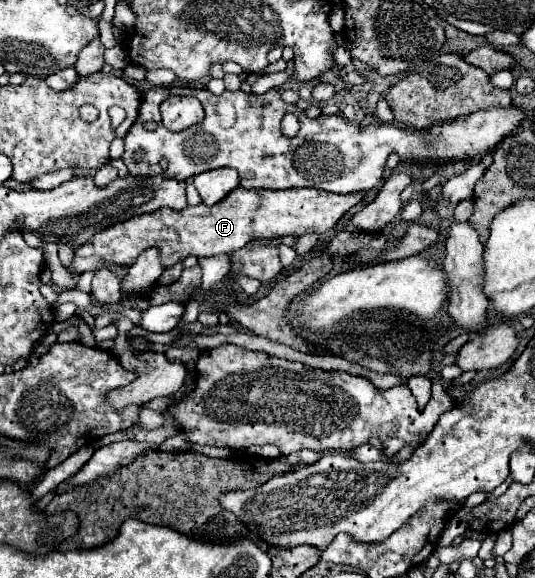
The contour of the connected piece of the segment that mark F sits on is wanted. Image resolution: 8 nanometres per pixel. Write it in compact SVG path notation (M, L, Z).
M236 187L226 199L208 207L204 203L196 207L186 207L174 211L162 207L152 213L132 217L128 221L106 227L96 233L88 243L80 245L74 251L74 261L68 267L70 273L98 271L106 265L130 267L138 255L150 247L160 251L164 267L172 267L178 261L184 261L188 255L212 257L220 253L232 253L254 239L274 239L282 235L300 237L306 233L326 233L330 231L344 213L362 201L364 193L328 193L320 189L286 189L286 191L268 191L268 189L242 189Z

